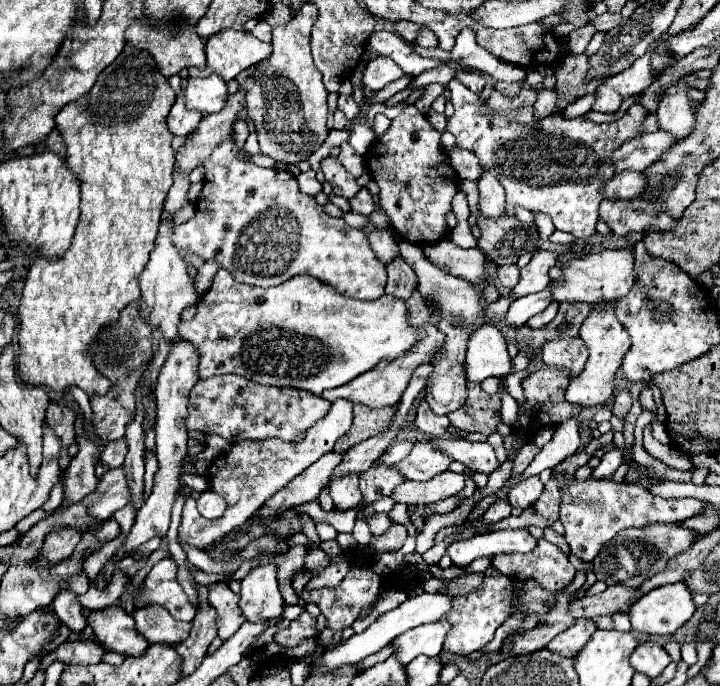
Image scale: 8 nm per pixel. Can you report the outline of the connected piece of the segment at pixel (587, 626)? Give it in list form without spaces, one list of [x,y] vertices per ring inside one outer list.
[[[577,618],[575,624],[571,628],[567,628],[565,632],[561,632],[559,636],[555,636],[547,644],[547,648],[561,656],[575,656],[579,652],[579,648],[583,648],[583,644],[587,644],[587,640],[591,640],[595,630],[597,630],[597,626],[593,620]]]

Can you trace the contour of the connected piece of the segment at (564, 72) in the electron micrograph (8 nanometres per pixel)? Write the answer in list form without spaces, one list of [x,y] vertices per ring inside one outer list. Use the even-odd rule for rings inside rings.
[[[587,54],[565,56],[563,64],[557,64],[555,88],[563,96],[559,100],[559,108],[565,108],[575,98],[581,98],[585,94],[593,94],[599,88],[603,78],[593,78],[591,82],[585,82],[587,74],[589,74],[589,56]]]

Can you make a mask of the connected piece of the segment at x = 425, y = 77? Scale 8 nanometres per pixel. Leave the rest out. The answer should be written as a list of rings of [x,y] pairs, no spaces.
[[[441,64],[437,68],[427,70],[417,76],[411,83],[413,89],[419,89],[432,83],[447,85],[454,77],[456,70],[448,64]]]

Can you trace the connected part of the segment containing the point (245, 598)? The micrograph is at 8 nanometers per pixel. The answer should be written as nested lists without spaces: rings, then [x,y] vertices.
[[[265,564],[253,568],[241,580],[241,610],[251,622],[263,622],[269,618],[277,618],[283,612],[283,598],[279,592],[277,566]]]

